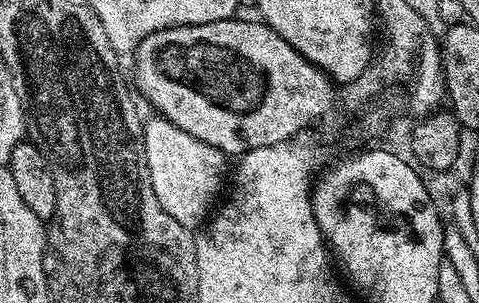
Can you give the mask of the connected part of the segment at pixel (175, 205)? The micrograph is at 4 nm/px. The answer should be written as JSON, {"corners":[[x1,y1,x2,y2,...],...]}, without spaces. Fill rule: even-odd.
{"corners":[[151,115,143,121,143,158,157,203,186,229,198,230,208,220,216,204,215,196,223,189,223,176,229,173,228,154,209,147,209,143,201,143,201,139,193,139,189,131,181,131,173,122]]}

